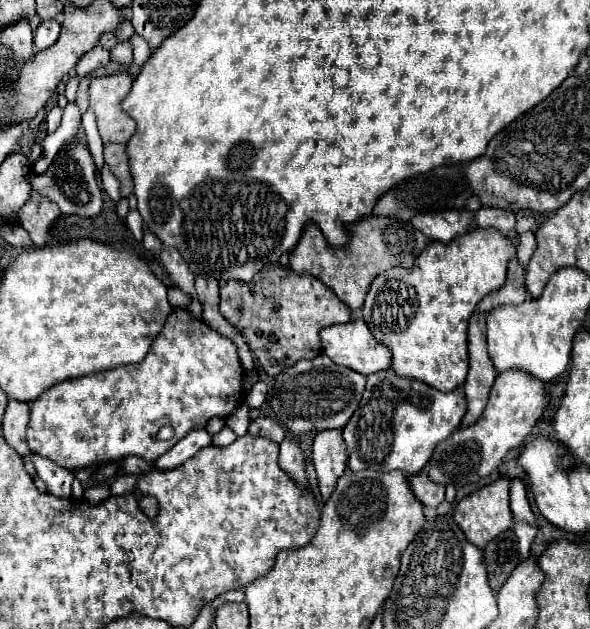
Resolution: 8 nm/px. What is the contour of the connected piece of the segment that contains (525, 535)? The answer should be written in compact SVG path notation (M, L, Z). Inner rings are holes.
M514 524L514 532L518 536L518 542L520 542L520 558L526 560L530 556L530 544L534 542L534 536L536 536L536 528L534 526L528 526L528 524Z

